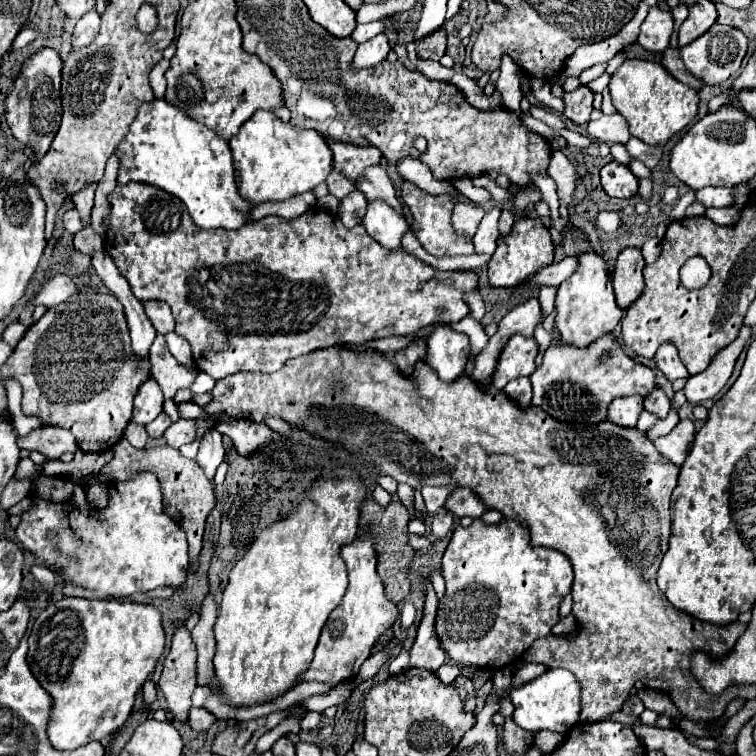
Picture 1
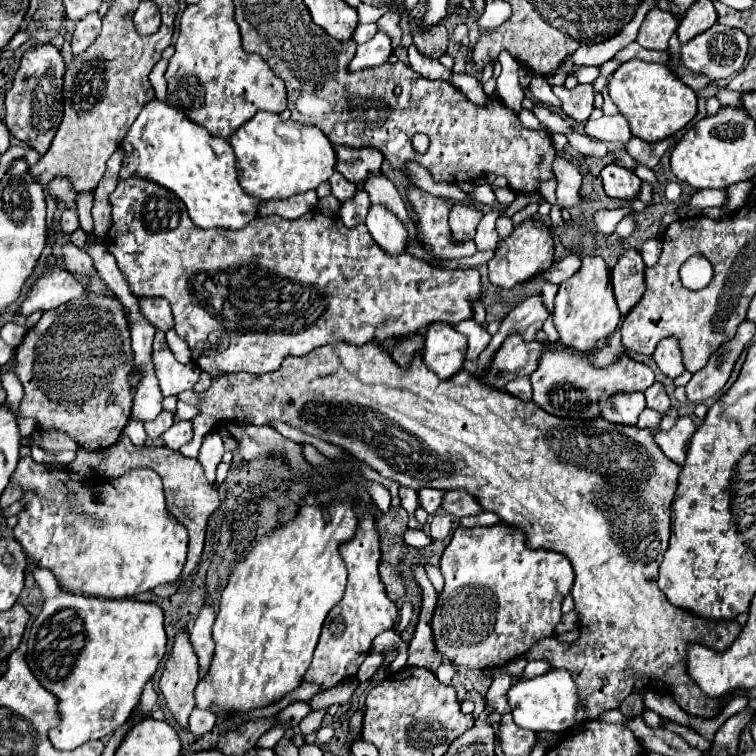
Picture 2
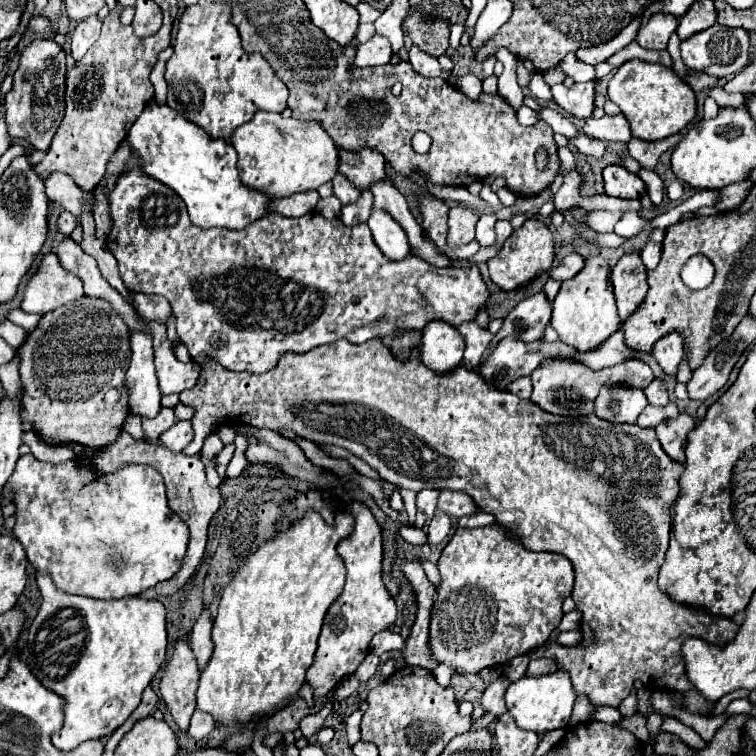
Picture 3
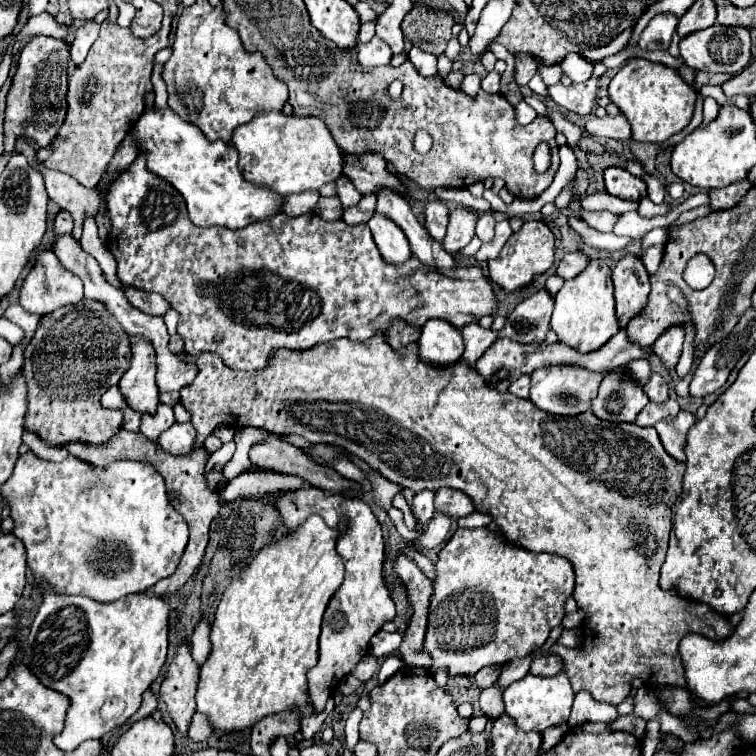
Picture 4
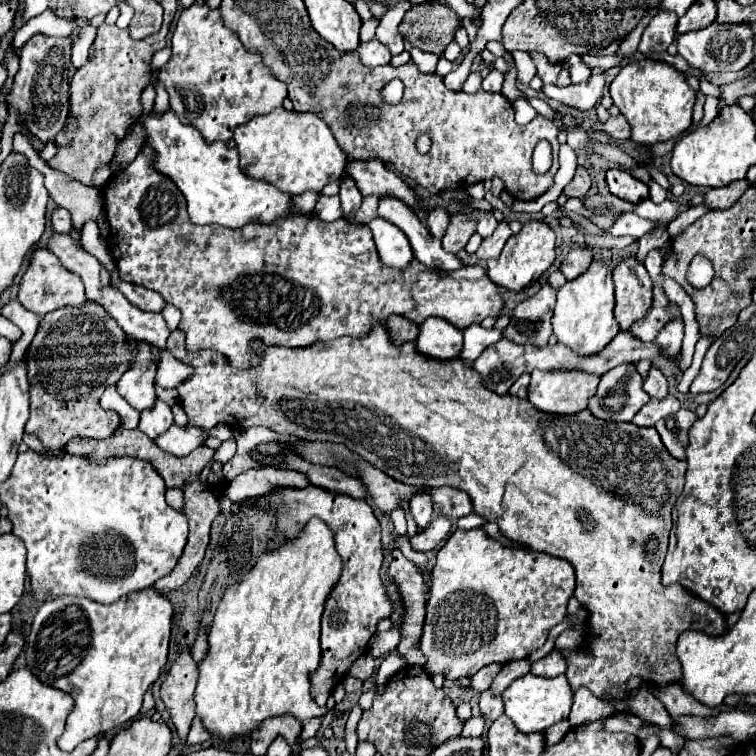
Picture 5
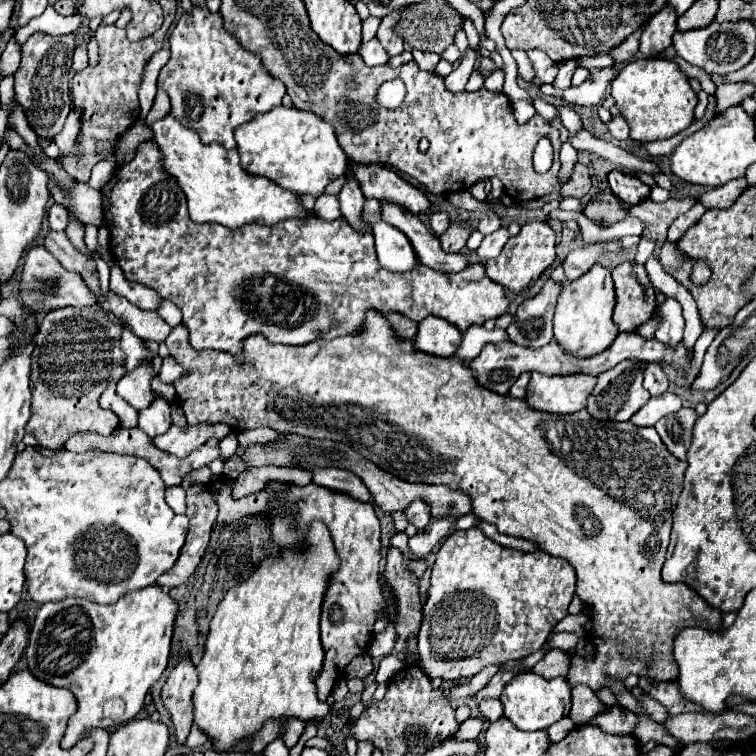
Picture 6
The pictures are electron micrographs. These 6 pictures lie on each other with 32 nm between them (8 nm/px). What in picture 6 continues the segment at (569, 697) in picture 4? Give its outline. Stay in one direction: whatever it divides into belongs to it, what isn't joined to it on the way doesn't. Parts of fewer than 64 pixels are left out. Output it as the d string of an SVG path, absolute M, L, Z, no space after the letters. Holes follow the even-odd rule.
M524 672L524 674L516 676L504 688L500 700L504 704L504 716L510 718L516 728L526 730L526 732L534 732L534 730L546 730L548 726L552 726L560 718L568 716L572 692L570 692L568 680L562 676L546 680L542 676L536 676L534 672Z

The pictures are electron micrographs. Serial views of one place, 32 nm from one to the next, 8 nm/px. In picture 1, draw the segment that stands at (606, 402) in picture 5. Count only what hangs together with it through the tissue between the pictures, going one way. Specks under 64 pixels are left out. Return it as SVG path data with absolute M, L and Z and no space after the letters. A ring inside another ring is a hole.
M640 396L616 398L608 406L608 420L624 428L634 428L642 410L644 410L644 400L640 400Z

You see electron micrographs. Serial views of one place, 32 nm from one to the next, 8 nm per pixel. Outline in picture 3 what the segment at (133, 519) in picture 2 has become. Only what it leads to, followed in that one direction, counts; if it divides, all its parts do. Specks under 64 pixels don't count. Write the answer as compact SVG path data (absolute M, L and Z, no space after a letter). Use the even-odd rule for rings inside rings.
M26 454L18 460L14 474L10 476L8 484L4 490L14 490L16 492L16 526L14 526L14 536L20 540L20 544L24 546L24 552L28 556L28 562L34 566L34 570L46 570L52 574L56 586L68 594L82 594L82 596L90 596L90 598L100 598L100 600L114 600L114 598L124 598L124 596L136 596L148 588L154 588L158 582L170 580L176 576L176 572L182 566L184 554L186 554L186 546L188 546L188 526L168 508L166 502L166 494L164 494L164 484L162 484L162 476L148 466L140 466L140 464L128 464L124 466L124 470L114 472L114 474L100 474L100 472L92 472L92 470L82 470L76 468L74 460L64 462L64 464L46 464L46 462L38 462L36 458L32 458L32 454Z

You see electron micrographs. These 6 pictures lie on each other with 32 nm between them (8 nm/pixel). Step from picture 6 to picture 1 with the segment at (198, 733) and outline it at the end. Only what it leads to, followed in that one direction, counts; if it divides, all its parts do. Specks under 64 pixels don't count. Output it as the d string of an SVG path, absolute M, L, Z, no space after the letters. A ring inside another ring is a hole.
M192 708L188 720L190 720L190 726L194 730L208 730L212 726L212 722L214 722L214 716L204 708Z

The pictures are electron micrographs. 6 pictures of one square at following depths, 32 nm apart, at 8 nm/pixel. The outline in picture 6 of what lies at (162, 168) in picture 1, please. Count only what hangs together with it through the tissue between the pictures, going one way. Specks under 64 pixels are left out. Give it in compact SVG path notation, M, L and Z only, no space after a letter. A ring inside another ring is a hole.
M166 114L162 120L152 122L150 130L152 142L162 152L162 168L164 172L174 176L184 190L188 212L194 222L214 222L226 228L240 228L250 222L272 226L286 218L308 216L294 192L276 188L276 184L264 178L246 176L238 160L238 150L226 150L220 142L200 144L198 132L182 126L172 114Z

